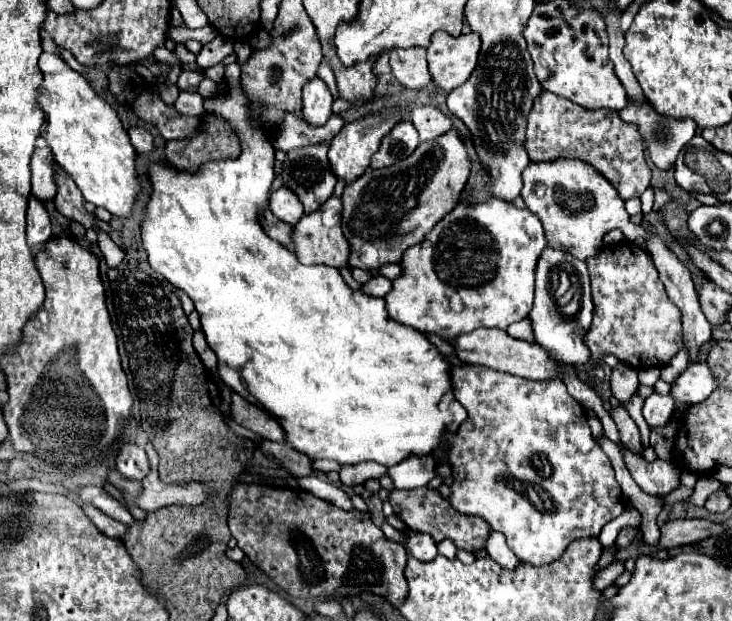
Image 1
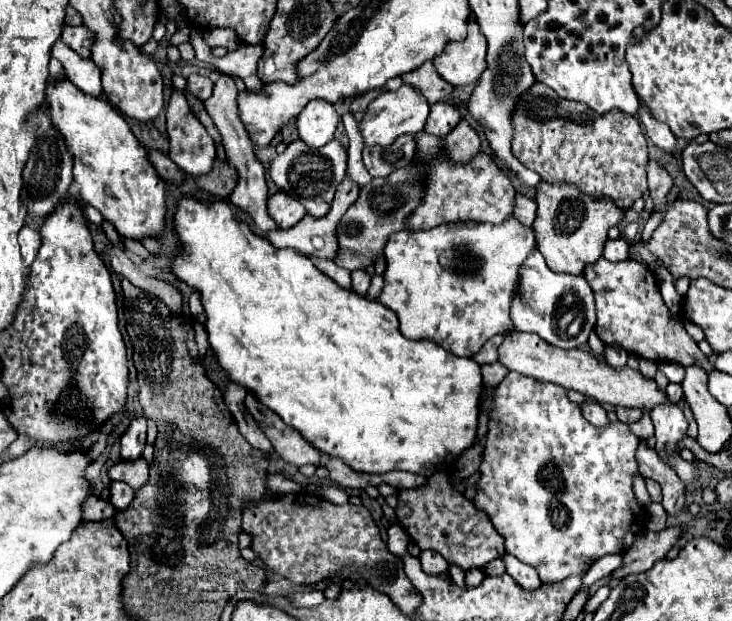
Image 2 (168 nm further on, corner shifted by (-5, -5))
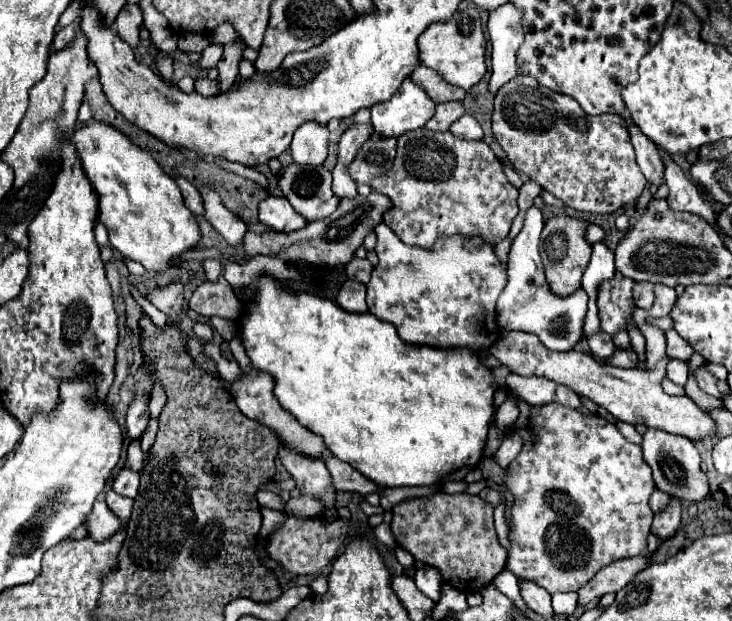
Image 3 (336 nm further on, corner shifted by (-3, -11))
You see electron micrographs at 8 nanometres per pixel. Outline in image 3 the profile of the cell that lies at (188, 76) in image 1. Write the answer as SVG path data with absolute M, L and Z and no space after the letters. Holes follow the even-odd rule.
M202 78L202 80L194 82L194 90L202 96L214 96L214 94L218 94L218 84L216 84L216 80Z

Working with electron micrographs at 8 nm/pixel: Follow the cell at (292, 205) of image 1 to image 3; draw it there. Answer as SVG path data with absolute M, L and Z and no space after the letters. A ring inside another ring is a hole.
M268 196L260 202L260 222L272 226L276 232L292 232L308 224L300 214L294 212L284 196Z

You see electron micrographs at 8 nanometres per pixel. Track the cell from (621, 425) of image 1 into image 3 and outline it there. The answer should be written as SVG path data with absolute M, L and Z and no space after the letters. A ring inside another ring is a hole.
M670 498L668 508L664 508L662 512L658 512L658 514L654 516L652 532L654 532L658 538L662 538L662 540L674 536L676 530L680 528L680 516L682 516L682 502Z

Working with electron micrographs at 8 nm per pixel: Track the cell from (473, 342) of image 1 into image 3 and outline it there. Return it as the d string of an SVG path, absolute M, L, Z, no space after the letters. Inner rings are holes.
M502 332L502 336L492 346L492 354L510 372L520 376L540 376L556 384L562 384L576 392L578 396L590 398L594 404L606 408L616 420L628 424L646 424L648 428L660 428L670 434L682 434L690 440L702 440L706 436L716 436L712 418L698 408L688 396L668 396L662 390L661 382L666 375L668 358L661 360L654 370L622 370L604 362L596 362L590 354L576 350L552 352L546 350L534 334L528 332Z

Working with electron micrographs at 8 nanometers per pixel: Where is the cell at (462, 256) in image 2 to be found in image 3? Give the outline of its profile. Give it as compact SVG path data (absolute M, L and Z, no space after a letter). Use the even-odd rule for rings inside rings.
M386 224L374 230L378 236L376 254L378 266L368 282L368 310L384 322L396 326L398 336L408 344L432 346L432 348L468 348L468 350L488 350L500 336L496 320L496 300L508 284L506 266L498 260L494 246L484 244L480 236L444 236L436 240L430 250L420 246L404 244Z

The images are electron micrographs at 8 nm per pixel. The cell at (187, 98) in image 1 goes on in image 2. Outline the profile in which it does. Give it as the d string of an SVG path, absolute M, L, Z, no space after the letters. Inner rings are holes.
M172 88L170 94L170 102L168 102L168 110L166 110L166 120L168 120L168 136L170 136L170 152L168 156L190 176L204 176L212 170L212 164L216 160L216 146L212 142L212 138L208 136L206 128L200 124L200 120L196 120L190 114L190 106L188 100L184 96L182 90Z

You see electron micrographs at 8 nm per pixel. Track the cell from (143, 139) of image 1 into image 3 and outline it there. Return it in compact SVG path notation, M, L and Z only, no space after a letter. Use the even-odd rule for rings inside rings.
M174 178L176 180L176 186L182 190L182 196L184 196L184 204L186 208L190 208L194 214L204 214L204 206L202 206L202 196L200 192L196 190L196 186L192 182L188 182L186 178Z

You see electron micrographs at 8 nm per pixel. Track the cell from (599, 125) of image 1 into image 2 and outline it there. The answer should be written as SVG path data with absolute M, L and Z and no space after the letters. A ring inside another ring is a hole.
M534 82L512 112L512 154L550 184L574 184L590 198L608 198L618 208L630 208L648 190L648 148L634 116L612 110L598 114L582 102L560 98L544 82Z

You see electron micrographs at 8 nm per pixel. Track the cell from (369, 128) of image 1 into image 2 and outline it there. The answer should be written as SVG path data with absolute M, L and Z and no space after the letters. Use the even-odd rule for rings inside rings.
M402 84L396 90L382 92L376 100L370 102L370 106L368 106L368 110L366 110L366 114L364 114L362 122L360 122L364 144L386 146L390 142L394 142L398 136L418 134L420 130L424 130L424 124L426 124L426 118L428 118L428 110L430 110L428 100L422 98L422 94L416 88L408 86L408 84Z

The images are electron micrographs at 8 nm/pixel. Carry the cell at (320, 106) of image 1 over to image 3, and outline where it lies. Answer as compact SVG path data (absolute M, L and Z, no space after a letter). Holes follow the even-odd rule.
M302 124L294 132L294 140L290 144L294 162L308 166L322 164L328 154L328 136L330 132L324 124Z

